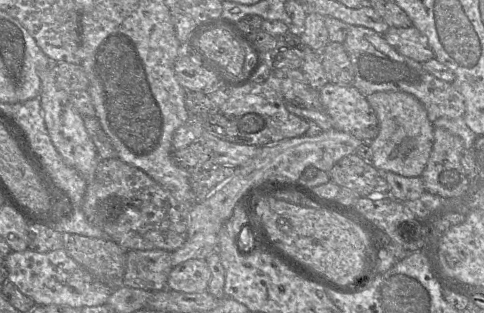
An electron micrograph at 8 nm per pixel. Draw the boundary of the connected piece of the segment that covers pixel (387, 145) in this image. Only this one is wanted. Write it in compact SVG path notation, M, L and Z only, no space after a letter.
M381 91L367 96L379 121L379 133L371 141L372 164L380 172L394 172L404 177L421 177L428 162L434 127L423 104L403 91Z

